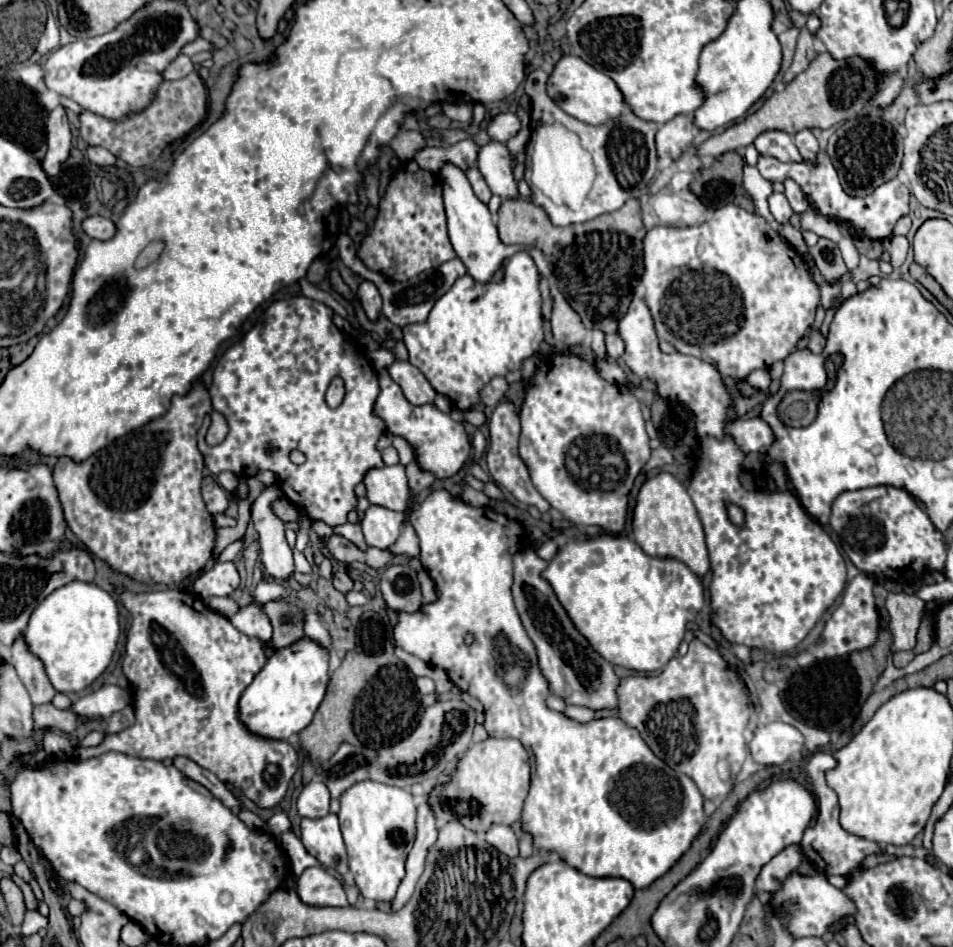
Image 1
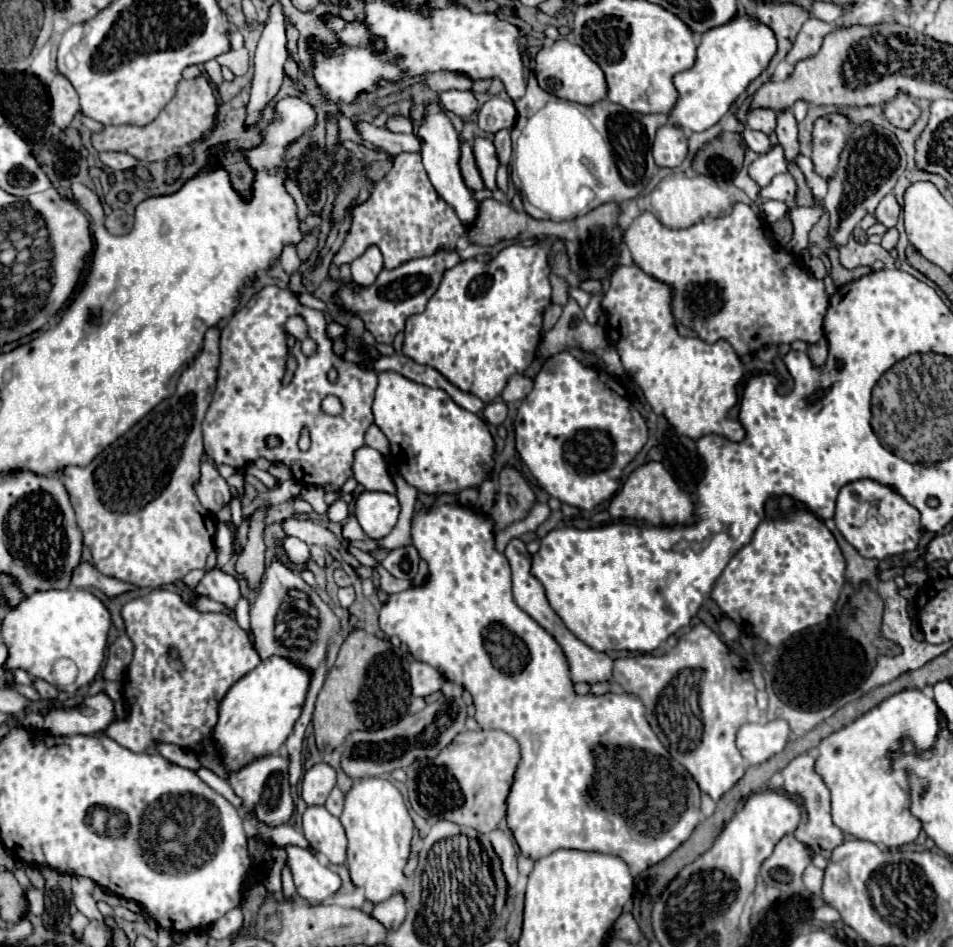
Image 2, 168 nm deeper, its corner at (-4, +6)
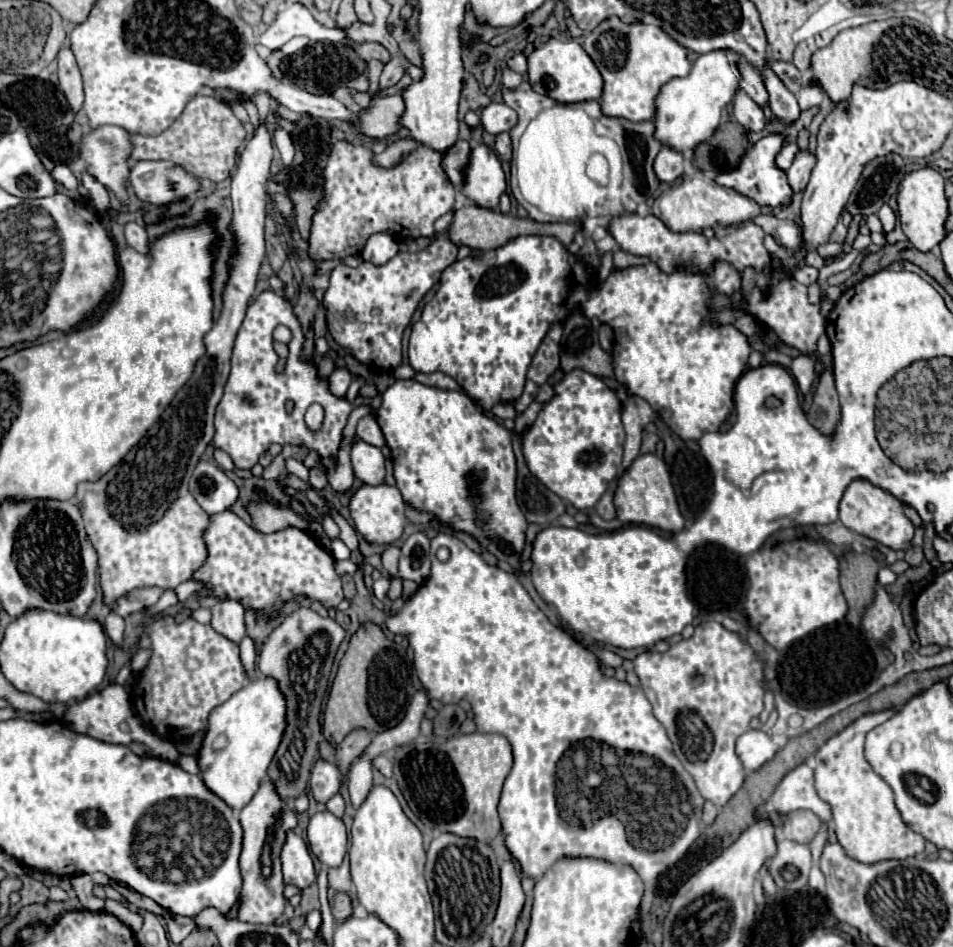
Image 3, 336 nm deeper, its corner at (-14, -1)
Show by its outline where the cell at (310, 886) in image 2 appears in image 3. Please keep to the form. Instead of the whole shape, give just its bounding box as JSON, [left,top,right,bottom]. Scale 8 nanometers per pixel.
[282,833,316,889]

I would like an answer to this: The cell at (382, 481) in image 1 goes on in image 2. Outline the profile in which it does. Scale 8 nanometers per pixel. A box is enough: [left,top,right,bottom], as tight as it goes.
[352,446,396,492]

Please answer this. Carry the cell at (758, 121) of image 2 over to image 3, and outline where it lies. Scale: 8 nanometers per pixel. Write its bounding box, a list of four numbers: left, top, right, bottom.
[740,63,768,107]

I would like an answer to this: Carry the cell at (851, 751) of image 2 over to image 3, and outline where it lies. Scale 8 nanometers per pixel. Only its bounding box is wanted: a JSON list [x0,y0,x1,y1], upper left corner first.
[816,709,926,863]

